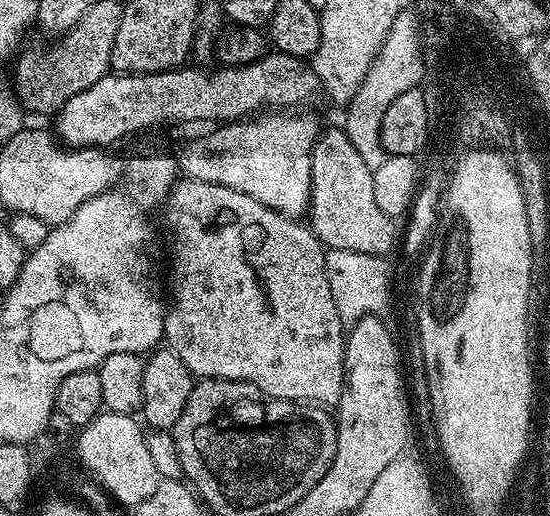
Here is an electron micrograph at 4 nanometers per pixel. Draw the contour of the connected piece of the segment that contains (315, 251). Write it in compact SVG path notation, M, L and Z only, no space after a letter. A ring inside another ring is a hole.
M183 179L172 188L166 202L167 208L167 229L171 232L171 297L172 301L165 309L165 316L163 319L163 335L166 344L172 351L176 353L181 359L181 363L185 363L185 367L191 373L192 378L195 379L214 379L216 381L248 381L259 388L260 391L266 393L268 397L280 397L286 401L302 401L320 407L335 407L339 404L339 396L342 395L345 388L345 370L343 368L343 350L345 348L345 322L338 313L337 305L334 303L333 293L330 291L329 279L326 278L325 267L325 247L315 238L315 234L311 232L310 228L302 220L286 217L281 215L276 209L265 207L265 203L261 203L257 199L253 199L253 195L245 195L241 191L231 189L228 185L213 185L206 179Z

